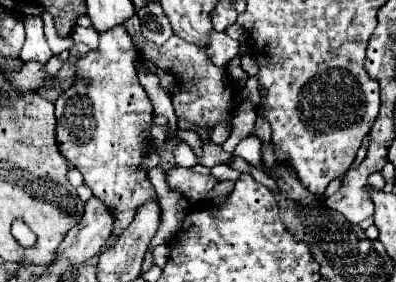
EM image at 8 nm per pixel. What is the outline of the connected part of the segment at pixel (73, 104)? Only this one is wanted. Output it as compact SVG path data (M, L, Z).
M114 26L98 34L98 48L88 50L84 56L78 58L72 86L64 90L56 100L56 140L66 160L70 160L70 164L82 172L84 184L94 192L94 196L100 196L112 208L116 216L114 236L118 236L132 222L138 204L144 204L150 198L156 200L156 192L148 176L144 172L138 172L138 164L142 162L144 150L150 144L150 132L142 132L142 126L150 124L152 120L152 102L138 80L138 52L126 28Z

